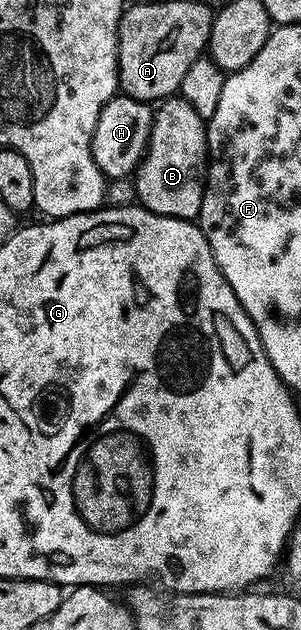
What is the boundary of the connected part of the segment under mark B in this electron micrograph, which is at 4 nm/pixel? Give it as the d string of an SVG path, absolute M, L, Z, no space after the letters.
M169 97L155 108L152 116L152 128L148 138L148 149L140 162L134 176L136 181L136 198L139 206L145 207L166 217L175 219L199 220L204 196L204 181L208 174L208 129L206 121L198 113L194 113L194 105L190 105L179 97Z

